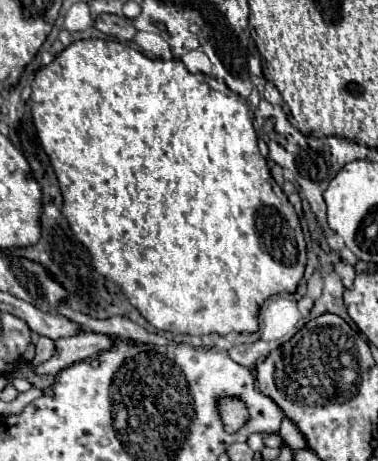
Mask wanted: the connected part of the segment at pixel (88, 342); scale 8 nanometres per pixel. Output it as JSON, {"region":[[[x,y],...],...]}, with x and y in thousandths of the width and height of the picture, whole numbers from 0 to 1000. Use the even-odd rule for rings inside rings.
{"region":[[[214,722],[214,727],[193,727],[193,731],[167,731],[146,744],[146,770],[135,774],[135,783],[119,783],[114,792],[93,796],[93,809],[119,813],[151,813],[161,800],[204,787],[204,783],[225,783],[267,761],[283,761],[304,748],[310,731],[294,727],[272,727],[272,722]]]}

